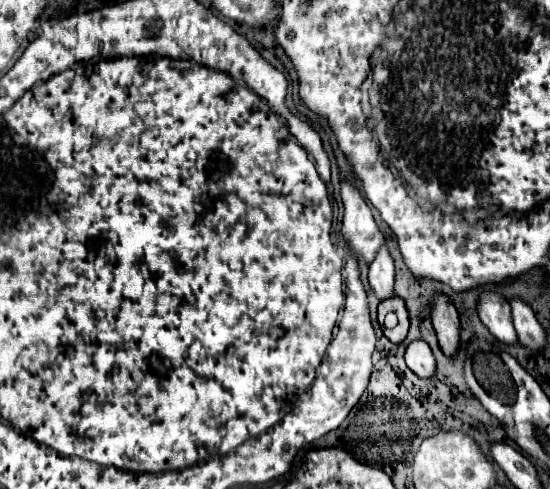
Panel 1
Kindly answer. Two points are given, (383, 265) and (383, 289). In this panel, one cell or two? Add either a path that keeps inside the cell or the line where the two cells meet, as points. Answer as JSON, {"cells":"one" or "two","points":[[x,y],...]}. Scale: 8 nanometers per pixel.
{"cells":"one","points":[[385,277]]}

